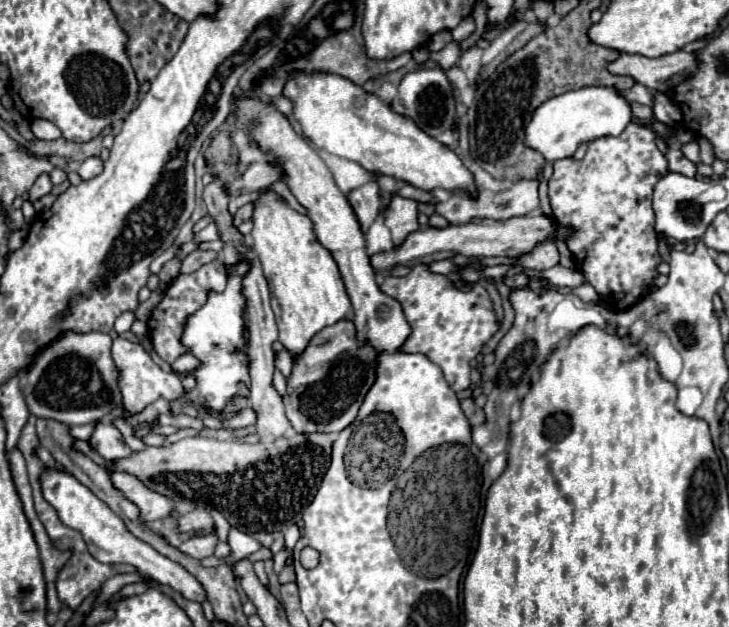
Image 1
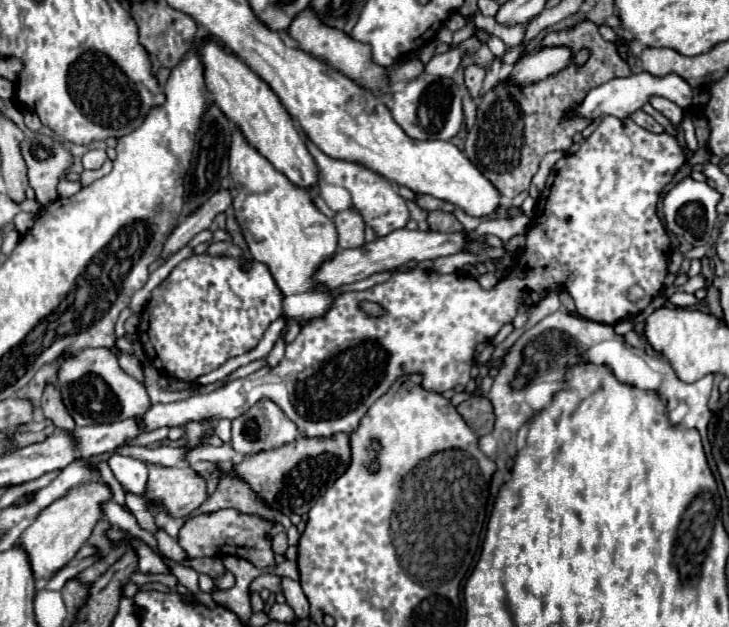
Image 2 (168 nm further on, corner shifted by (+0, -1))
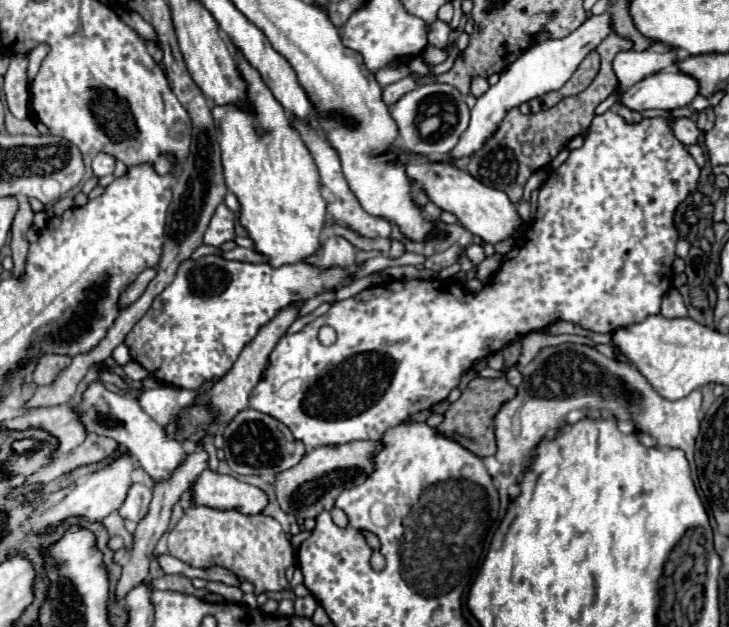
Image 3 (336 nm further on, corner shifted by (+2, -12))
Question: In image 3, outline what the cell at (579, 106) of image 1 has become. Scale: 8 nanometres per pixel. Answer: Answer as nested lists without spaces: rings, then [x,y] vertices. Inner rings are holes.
[[[657,72],[627,88],[619,96],[619,102],[637,112],[651,108],[671,112],[675,108],[689,106],[697,92],[699,86],[691,76],[683,76],[681,72]]]

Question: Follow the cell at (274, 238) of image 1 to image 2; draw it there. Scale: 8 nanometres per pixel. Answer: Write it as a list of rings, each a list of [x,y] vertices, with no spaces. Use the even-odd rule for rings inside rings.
[[[233,129],[233,137],[231,137],[229,177],[231,177],[233,189],[235,189],[233,211],[235,211],[237,223],[241,227],[241,233],[247,241],[249,255],[253,259],[269,265],[279,289],[285,295],[285,299],[283,299],[285,317],[289,319],[289,323],[293,323],[293,321],[307,323],[313,317],[321,317],[333,303],[333,295],[325,287],[317,285],[313,275],[315,275],[317,267],[323,261],[331,259],[337,251],[337,229],[335,229],[333,221],[315,207],[311,189],[301,189],[301,187],[293,185],[281,171],[277,171],[265,157],[261,157],[261,153],[255,147],[251,147],[247,143],[247,139],[243,137],[243,133],[239,129]]]

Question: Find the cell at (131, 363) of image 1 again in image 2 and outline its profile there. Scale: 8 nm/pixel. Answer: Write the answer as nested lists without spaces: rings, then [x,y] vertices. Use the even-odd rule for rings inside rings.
[[[123,353],[123,355],[119,357],[119,365],[121,365],[121,369],[123,369],[127,375],[135,377],[137,381],[143,381],[143,369],[141,369],[141,361],[139,361],[137,357]]]

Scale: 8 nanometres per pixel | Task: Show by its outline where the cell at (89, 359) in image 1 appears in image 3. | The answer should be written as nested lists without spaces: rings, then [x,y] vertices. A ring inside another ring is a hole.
[[[93,380],[85,392],[83,400],[73,406],[75,414],[79,416],[79,422],[83,424],[87,434],[99,434],[107,438],[115,438],[119,444],[123,444],[135,458],[139,458],[141,468],[157,482],[167,478],[181,462],[183,462],[183,452],[187,448],[167,436],[167,432],[139,406],[137,398],[117,394],[105,388],[101,380]]]

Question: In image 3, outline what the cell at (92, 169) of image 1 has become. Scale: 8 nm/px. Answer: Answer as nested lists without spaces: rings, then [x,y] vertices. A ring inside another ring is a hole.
[[[99,152],[93,162],[91,162],[91,168],[93,168],[93,174],[95,176],[107,176],[107,174],[113,174],[113,168],[115,168],[115,158],[109,156],[109,154],[103,154]]]

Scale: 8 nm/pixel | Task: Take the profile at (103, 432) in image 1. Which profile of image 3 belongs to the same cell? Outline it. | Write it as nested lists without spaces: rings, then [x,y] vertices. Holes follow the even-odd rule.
[[[133,482],[129,486],[129,492],[127,492],[127,498],[125,498],[123,506],[119,508],[119,514],[123,518],[139,522],[147,514],[149,502],[151,502],[151,490],[141,482]]]

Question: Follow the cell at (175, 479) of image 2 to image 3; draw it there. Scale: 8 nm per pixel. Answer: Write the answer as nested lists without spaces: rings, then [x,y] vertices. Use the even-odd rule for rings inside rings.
[[[203,470],[189,490],[193,506],[209,506],[215,510],[237,510],[241,514],[259,514],[267,506],[267,496],[259,488]]]

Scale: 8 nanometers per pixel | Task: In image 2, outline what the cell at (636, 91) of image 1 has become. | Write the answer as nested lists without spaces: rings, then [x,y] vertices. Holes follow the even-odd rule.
[[[653,97],[649,103],[651,103],[657,111],[661,111],[673,125],[681,125],[685,111],[683,111],[679,105],[675,105],[673,101],[663,99],[663,97]]]

